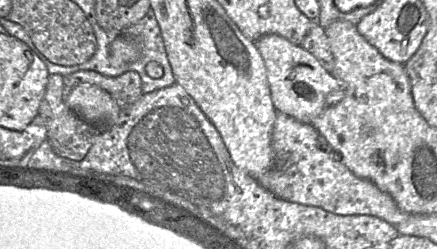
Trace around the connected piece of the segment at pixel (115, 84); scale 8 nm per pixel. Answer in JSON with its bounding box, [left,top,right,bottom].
[63,71,143,108]

